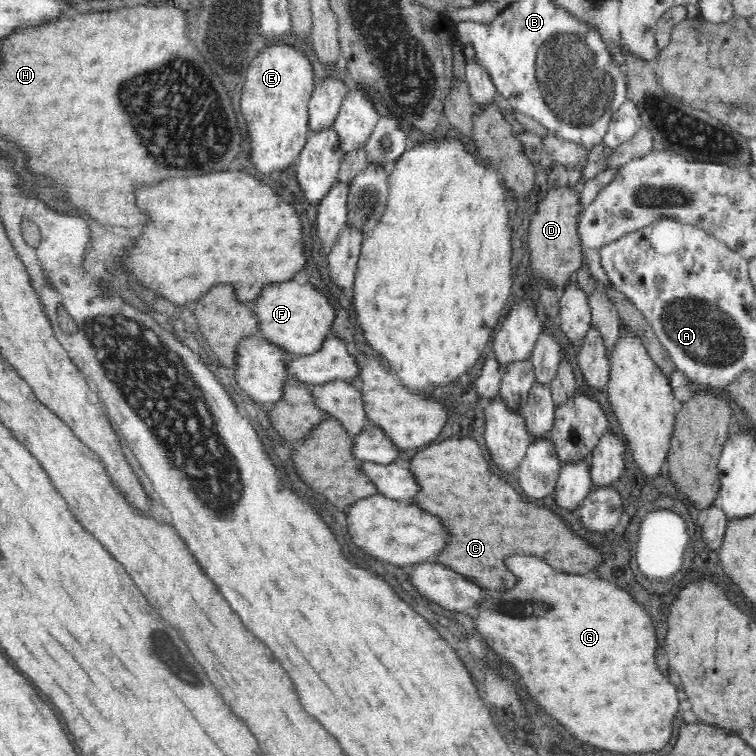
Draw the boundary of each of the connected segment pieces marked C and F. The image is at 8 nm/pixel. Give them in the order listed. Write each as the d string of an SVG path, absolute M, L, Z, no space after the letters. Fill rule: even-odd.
M468 438L446 439L442 442L432 442L424 447L424 450L416 452L410 460L410 469L414 481L419 490L413 497L412 504L432 514L448 530L450 540L446 540L445 548L434 555L433 561L440 565L464 575L468 581L480 586L483 590L502 591L514 586L516 577L508 573L504 567L504 558L512 554L526 554L526 542L528 542L528 554L526 556L538 556L552 566L552 568L566 574L584 575L590 570L596 569L603 562L602 554L593 544L576 535L568 526L568 523L553 513L549 508L536 506L532 502L526 502L524 498L512 486L510 480L495 474L490 467L490 462L482 453L478 443Z
M293 278L284 282L264 284L248 308L256 320L254 334L278 346L291 356L312 354L331 334L335 309L311 283L298 283Z

